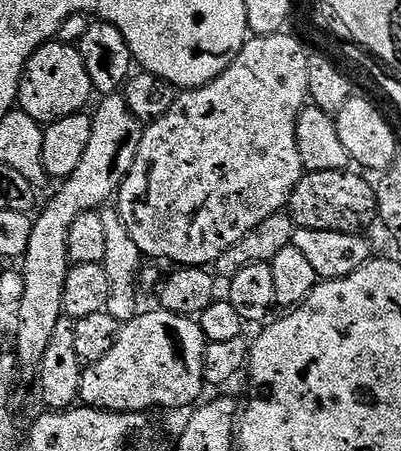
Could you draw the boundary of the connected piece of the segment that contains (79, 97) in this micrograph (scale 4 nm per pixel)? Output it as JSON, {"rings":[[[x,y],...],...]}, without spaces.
{"rings":[[[51,39],[40,46],[27,59],[22,78],[18,80],[17,108],[40,123],[58,121],[72,113],[83,112],[94,93],[94,85],[88,79],[88,71],[84,71],[84,59],[78,48],[58,40]]]}

